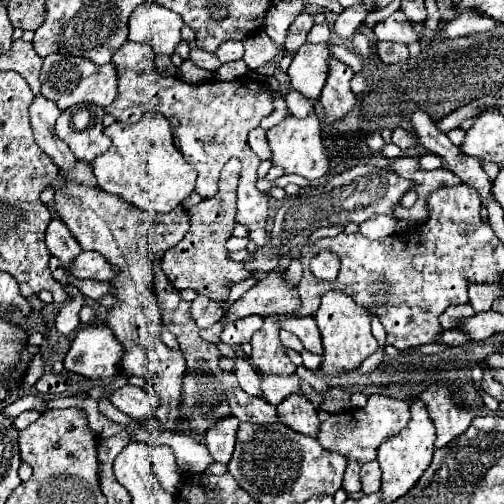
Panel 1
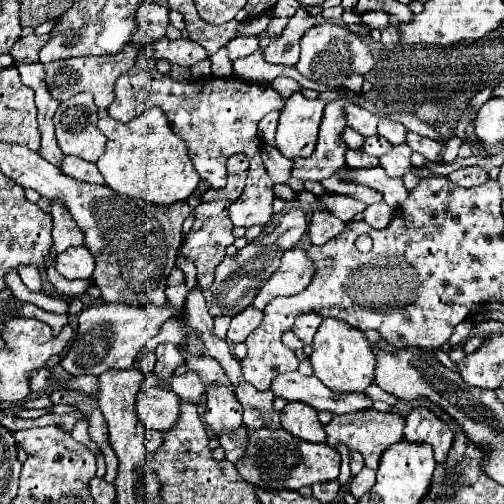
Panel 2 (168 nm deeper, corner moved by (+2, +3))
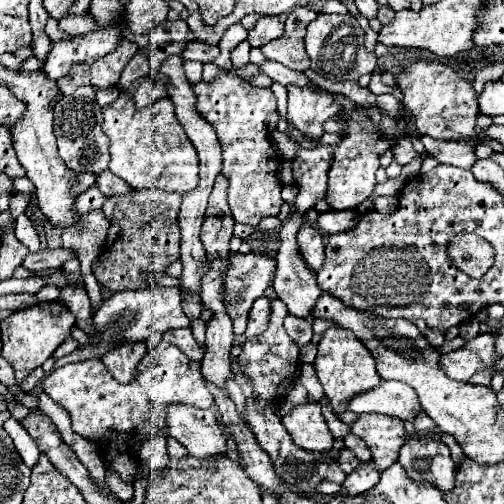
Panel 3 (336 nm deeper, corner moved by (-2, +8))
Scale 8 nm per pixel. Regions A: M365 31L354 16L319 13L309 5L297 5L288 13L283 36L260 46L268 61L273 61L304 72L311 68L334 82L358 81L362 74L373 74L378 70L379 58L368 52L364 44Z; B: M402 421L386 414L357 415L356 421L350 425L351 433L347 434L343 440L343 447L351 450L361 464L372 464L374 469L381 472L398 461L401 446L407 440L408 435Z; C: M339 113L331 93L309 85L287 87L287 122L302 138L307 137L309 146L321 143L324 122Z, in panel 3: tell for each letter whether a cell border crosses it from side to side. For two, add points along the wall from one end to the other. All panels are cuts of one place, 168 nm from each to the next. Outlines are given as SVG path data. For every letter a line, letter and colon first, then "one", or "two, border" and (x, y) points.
A: two, border (319, 13), (305, 29), (304, 48), (310, 62), (309, 67)
B: two, border (351, 433), (357, 435), (365, 443), (370, 452), (370, 463)
C: one

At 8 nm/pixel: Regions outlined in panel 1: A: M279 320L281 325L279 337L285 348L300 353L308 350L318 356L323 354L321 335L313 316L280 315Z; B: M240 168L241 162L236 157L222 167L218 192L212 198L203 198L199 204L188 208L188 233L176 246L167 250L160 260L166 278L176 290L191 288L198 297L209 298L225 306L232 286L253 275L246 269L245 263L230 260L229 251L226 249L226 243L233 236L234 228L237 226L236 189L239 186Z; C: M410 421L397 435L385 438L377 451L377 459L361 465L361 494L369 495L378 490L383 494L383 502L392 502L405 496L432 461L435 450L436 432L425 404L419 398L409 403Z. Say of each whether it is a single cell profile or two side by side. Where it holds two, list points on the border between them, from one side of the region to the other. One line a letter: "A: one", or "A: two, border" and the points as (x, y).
A: two, border (281, 329), (293, 333), (305, 349)
B: one
C: two, border (377, 459), (380, 469), (381, 490)

